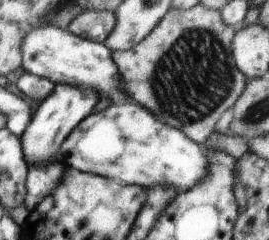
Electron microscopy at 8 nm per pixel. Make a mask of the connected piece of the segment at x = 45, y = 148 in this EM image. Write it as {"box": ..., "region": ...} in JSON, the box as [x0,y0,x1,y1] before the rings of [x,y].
{"box":[20,85,99,165],"region":[[[57,85],[51,91],[51,95],[42,101],[25,133],[20,136],[21,147],[27,165],[47,165],[53,159],[58,159],[59,149],[69,137],[69,133],[83,121],[93,111],[93,107],[99,101],[99,93],[83,87],[73,87],[73,85]]]}

